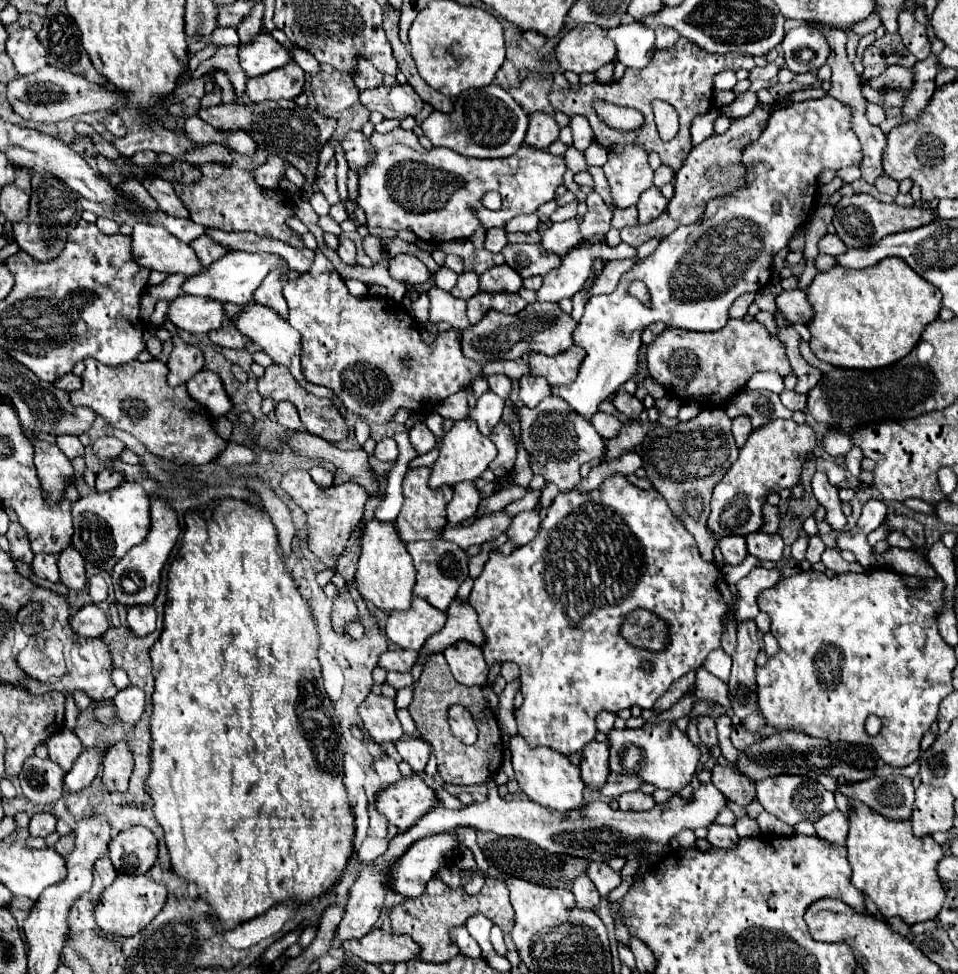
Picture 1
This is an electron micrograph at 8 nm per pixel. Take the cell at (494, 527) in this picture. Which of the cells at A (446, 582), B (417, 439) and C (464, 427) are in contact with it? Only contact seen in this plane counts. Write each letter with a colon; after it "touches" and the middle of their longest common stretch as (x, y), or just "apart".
A: touches (453, 542)
B: apart
C: apart

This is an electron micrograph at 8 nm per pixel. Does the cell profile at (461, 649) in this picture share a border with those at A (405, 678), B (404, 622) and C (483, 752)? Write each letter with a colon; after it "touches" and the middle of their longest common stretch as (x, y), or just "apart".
A: apart
B: apart
C: touches (453, 675)

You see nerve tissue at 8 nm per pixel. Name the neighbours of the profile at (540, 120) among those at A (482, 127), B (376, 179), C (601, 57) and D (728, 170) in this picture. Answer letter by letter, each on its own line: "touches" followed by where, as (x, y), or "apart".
A: touches (526, 130)
B: touches (535, 147)
C: apart
D: apart

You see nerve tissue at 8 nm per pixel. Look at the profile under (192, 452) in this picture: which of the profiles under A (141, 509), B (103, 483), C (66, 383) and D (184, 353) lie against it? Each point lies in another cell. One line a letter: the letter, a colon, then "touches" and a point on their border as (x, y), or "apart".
A: apart
B: apart
C: touches (79, 387)
D: touches (168, 382)

